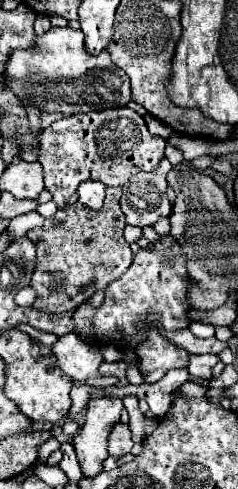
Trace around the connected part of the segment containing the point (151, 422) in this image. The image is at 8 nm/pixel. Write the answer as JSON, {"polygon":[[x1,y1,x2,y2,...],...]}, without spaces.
{"polygon":[[126,395,124,407,128,409,129,427,132,433,132,439,136,443,143,443,144,439,151,435,157,427,157,420,147,418,139,409,139,399,134,399,134,395]]}

